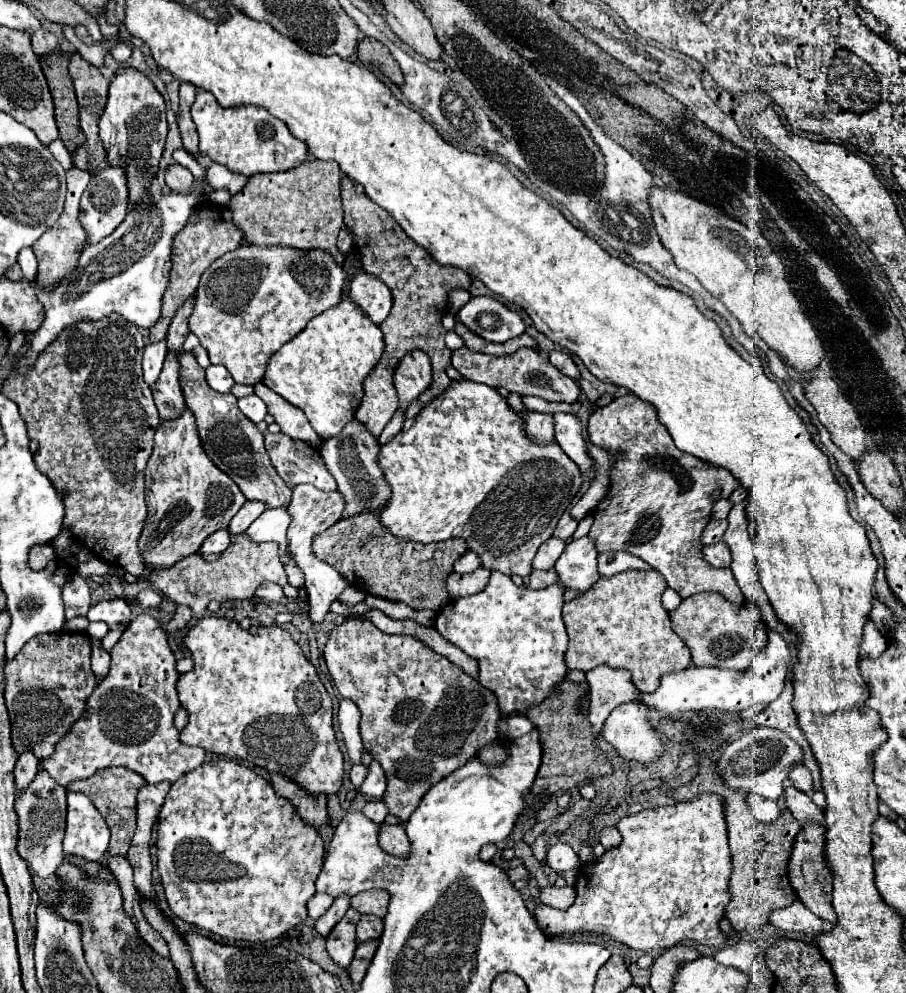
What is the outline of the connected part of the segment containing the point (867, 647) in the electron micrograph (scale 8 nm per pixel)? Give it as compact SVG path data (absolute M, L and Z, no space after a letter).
M866 621L864 625L864 641L860 647L860 655L868 655L868 657L878 657L882 655L882 651L886 651L888 641L886 637L876 629L876 625L872 621Z

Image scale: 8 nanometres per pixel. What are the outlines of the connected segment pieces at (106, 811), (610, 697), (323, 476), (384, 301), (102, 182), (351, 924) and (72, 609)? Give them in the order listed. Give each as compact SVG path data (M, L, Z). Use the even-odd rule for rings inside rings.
M118 767L98 771L84 781L74 781L68 785L68 791L80 791L80 793L88 795L92 799L92 803L96 805L96 809L106 819L106 823L112 831L112 839L108 845L108 851L112 855L126 855L130 849L130 841L132 841L132 835L136 829L136 795L138 795L138 789L144 785L146 785L146 779L142 775L138 775L130 769L118 769Z
M600 665L586 673L586 681L590 683L588 719L596 733L602 731L604 721L614 707L618 707L620 703L639 701L640 691L632 683L630 671Z
M266 433L264 439L272 467L288 487L310 483L322 491L336 489L332 473L326 469L320 453L314 447L304 441L294 441L284 433Z
M360 273L354 277L348 295L376 325L380 325L392 309L392 295L388 285L368 273Z
M104 167L96 175L92 175L80 203L80 223L88 233L88 245L94 245L108 237L126 217L128 211L128 187L124 179L124 169L122 167Z
M348 909L346 915L342 917L342 921L330 931L330 935L326 939L326 949L332 957L332 961L338 963L340 967L348 967L350 961L354 959L358 919L360 919L360 913L356 913L354 909Z
M72 575L62 589L62 601L64 601L66 619L84 617L92 605L90 587L88 587L86 579L82 579L80 575Z

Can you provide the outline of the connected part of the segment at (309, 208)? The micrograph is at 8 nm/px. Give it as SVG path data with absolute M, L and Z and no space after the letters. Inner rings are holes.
M306 161L292 171L280 171L276 175L254 175L248 179L242 191L238 191L230 209L234 223L244 231L248 243L256 245L288 245L296 249L322 249L334 255L336 263L342 265L344 257L336 251L336 239L342 227L342 203L340 203L340 167L334 161Z

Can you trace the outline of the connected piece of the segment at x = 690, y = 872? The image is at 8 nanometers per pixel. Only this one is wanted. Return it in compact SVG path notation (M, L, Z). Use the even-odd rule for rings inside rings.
M700 795L688 803L676 803L672 807L658 807L658 809L646 809L646 811L640 811L640 813L634 813L634 815L628 815L628 817L622 817L618 823L616 823L616 829L620 831L622 835L622 843L610 851L604 853L602 859L598 859L596 863L590 863L590 865L582 865L580 867L580 873L578 873L578 881L576 881L576 901L572 907L568 907L566 911L560 911L560 909L554 909L554 907L548 907L548 905L538 905L536 907L536 921L538 921L538 927L546 933L546 935L562 935L562 933L574 933L574 931L596 931L596 933L604 933L608 937L612 937L614 941L618 943L624 943L628 945L630 949L639 951L647 951L650 949L658 949L660 943L662 949L666 947L674 947L678 943L688 943L688 941L694 941L694 943L700 943L700 945L708 945L708 947L724 947L726 945L726 937L724 933L720 931L718 927L718 921L724 917L724 907L728 905L730 901L730 895L728 895L728 877L730 877L730 849L728 849L728 837L726 837L726 821L724 821L724 801L720 795Z

